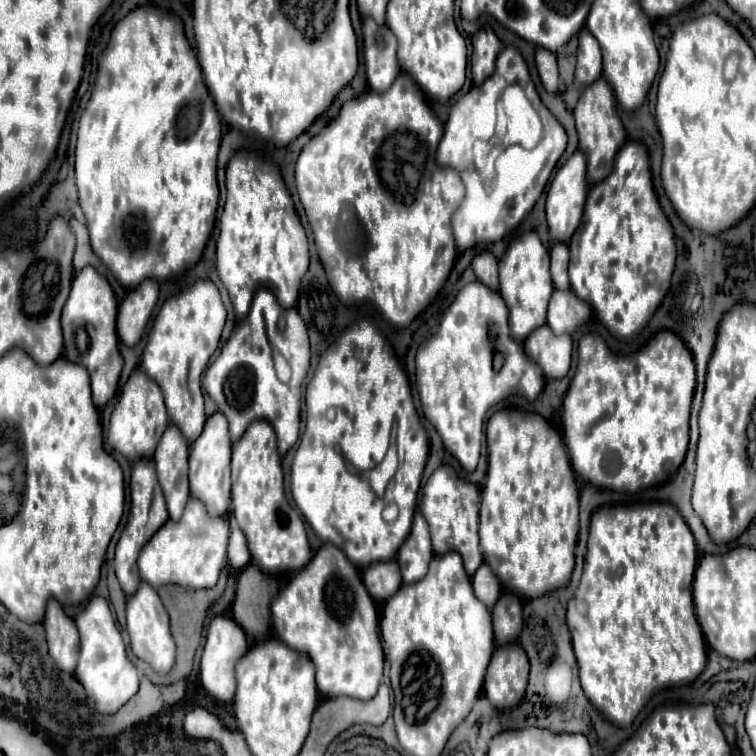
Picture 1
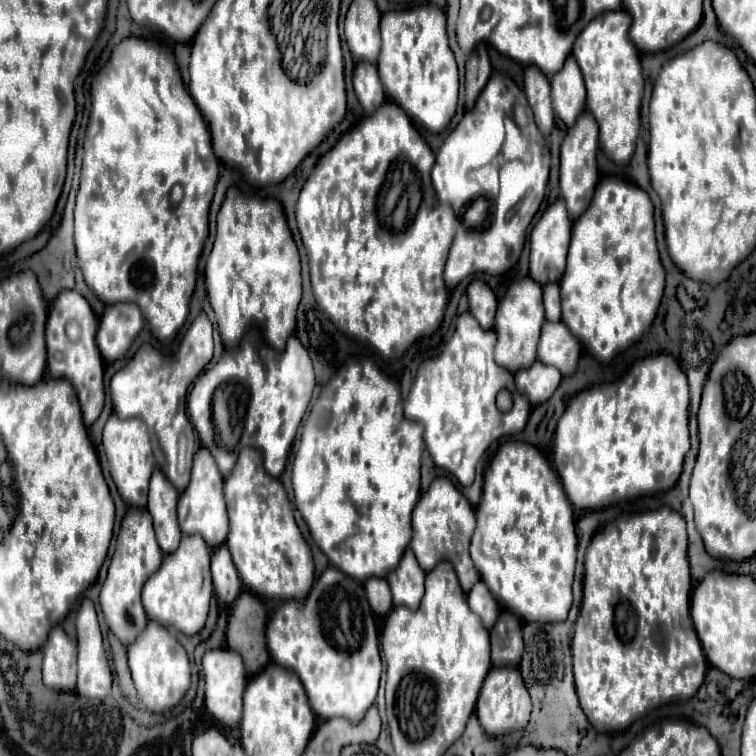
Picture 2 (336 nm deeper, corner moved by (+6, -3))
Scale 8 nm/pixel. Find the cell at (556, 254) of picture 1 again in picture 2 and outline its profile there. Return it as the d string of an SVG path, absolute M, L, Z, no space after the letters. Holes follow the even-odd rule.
M547 283L543 287L543 305L545 305L545 317L549 321L561 319L561 299L559 299L559 283Z

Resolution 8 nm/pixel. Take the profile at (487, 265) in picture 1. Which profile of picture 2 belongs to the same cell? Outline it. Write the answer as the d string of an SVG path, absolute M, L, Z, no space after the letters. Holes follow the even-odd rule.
M475 279L467 287L467 297L469 297L471 315L479 321L483 329L491 329L495 319L495 309L497 309L497 297L491 291L491 287L485 281Z

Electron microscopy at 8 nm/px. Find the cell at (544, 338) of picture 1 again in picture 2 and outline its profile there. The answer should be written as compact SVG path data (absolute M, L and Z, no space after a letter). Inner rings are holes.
M535 361L533 367L515 373L515 385L519 393L527 395L531 405L545 403L561 383L561 371L557 367L545 367L545 363Z

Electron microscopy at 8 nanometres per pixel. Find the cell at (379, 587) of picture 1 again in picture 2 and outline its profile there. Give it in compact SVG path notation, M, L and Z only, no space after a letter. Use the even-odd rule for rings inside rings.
M367 579L365 591L367 591L369 605L373 607L373 611L377 615L387 615L391 611L391 607L393 607L391 591L389 591L389 585L385 579Z

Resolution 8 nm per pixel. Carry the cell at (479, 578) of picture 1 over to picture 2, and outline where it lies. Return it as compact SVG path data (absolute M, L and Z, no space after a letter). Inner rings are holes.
M477 581L473 585L473 589L467 593L467 603L469 603L471 611L481 617L483 625L487 629L491 629L497 615L499 615L499 605L497 605L497 601L493 599L491 591L485 587L483 581Z

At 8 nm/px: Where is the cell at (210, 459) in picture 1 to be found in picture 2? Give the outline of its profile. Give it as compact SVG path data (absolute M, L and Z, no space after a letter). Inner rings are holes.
M201 447L193 459L193 471L189 487L179 497L179 525L185 535L199 533L209 547L219 547L225 543L229 533L229 517L223 501L223 477L217 471L217 463L207 447Z

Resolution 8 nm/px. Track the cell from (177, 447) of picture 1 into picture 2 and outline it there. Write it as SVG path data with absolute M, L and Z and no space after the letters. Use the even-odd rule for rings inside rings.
M155 467L149 483L147 509L153 517L157 543L163 553L173 553L181 541L181 529L177 523L177 499L179 491L169 483L169 479L165 479L165 473Z

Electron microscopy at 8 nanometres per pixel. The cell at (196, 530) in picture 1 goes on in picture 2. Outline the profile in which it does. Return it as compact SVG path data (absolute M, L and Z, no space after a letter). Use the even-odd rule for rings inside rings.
M185 535L177 551L163 555L161 567L145 581L145 587L141 591L147 617L155 619L163 627L175 627L187 635L199 633L201 627L205 625L209 601L213 595L209 559L211 549L201 539L201 535Z

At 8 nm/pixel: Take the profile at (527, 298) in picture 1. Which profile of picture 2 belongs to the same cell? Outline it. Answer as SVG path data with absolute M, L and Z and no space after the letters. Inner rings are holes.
M531 277L513 281L497 307L495 361L501 367L509 369L511 373L515 373L517 369L529 367L535 361L535 351L537 351L537 341L539 341L539 331L543 321L545 321L545 311L543 311L543 299L541 299L541 285Z

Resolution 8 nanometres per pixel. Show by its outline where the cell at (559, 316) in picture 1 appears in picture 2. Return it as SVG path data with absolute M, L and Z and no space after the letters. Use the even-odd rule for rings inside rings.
M545 321L541 327L541 341L537 347L537 359L545 365L557 367L563 375L573 375L577 369L581 353L581 343L569 335L569 329L563 321L549 323Z

